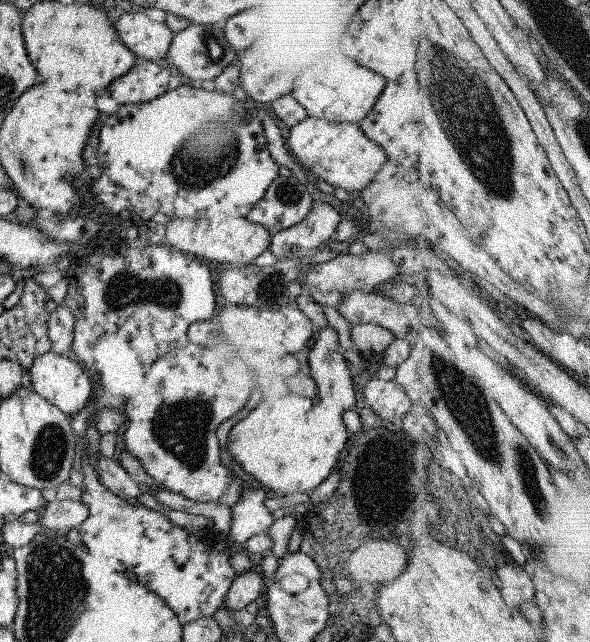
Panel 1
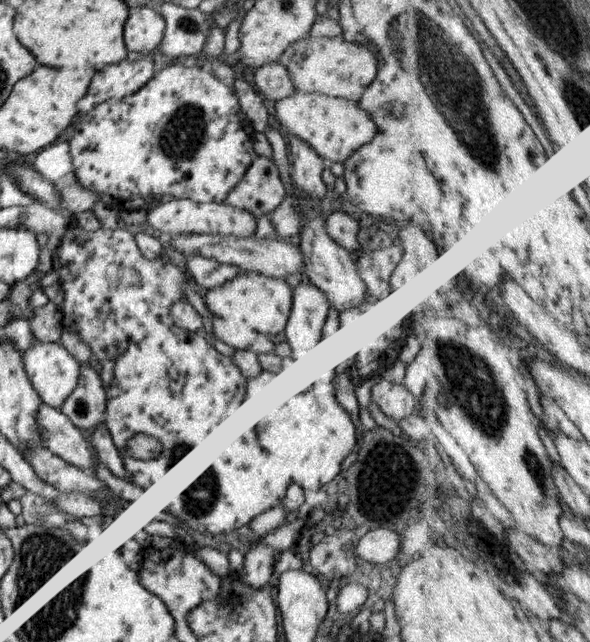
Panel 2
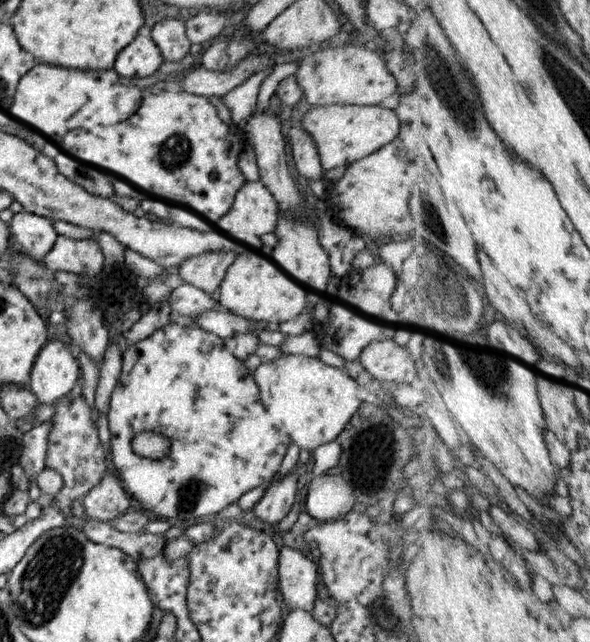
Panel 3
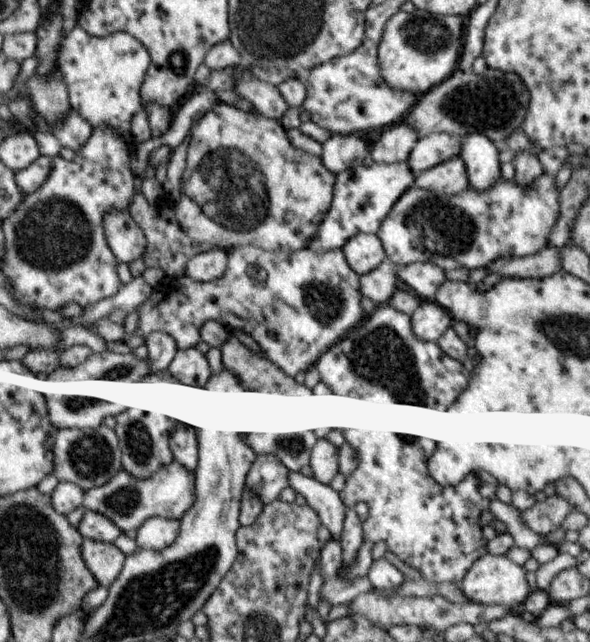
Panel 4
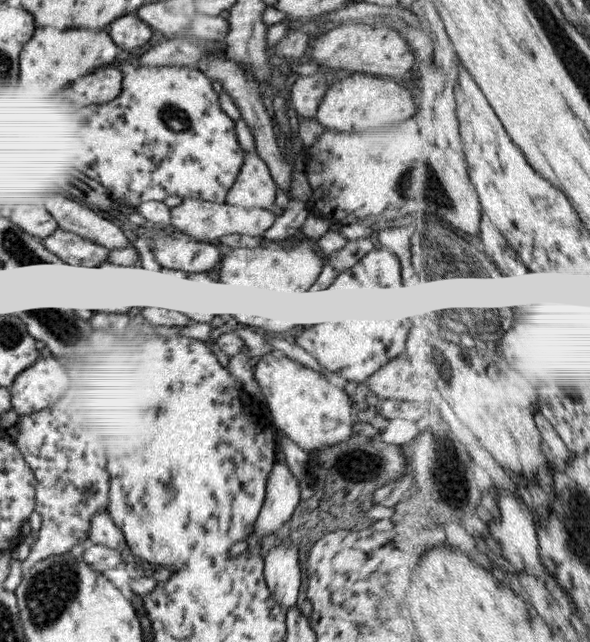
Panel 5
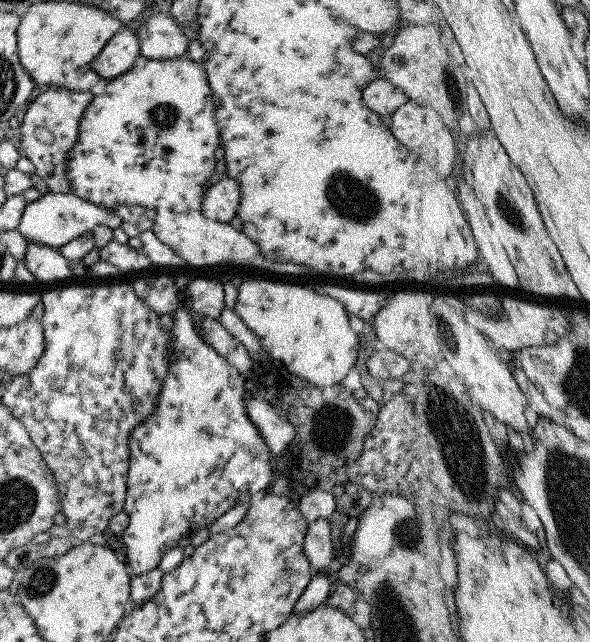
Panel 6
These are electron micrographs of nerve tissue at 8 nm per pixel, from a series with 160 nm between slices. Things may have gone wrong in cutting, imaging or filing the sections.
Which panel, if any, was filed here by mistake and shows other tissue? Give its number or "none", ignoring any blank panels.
4

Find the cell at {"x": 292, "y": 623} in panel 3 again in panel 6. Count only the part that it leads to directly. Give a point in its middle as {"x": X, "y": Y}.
{"x": 317, "y": 545}

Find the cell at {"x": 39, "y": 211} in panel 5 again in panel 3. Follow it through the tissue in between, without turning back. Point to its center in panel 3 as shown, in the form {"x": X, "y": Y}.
{"x": 30, "y": 234}

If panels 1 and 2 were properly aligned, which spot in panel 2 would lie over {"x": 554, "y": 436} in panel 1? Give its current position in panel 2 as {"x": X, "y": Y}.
{"x": 560, "y": 443}

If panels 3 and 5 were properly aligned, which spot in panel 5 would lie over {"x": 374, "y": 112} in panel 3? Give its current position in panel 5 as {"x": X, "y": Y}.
{"x": 379, "y": 90}

